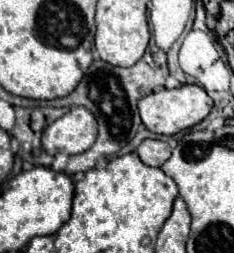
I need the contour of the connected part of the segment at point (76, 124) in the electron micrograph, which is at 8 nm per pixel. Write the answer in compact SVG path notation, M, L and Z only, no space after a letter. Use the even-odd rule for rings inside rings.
M75 106L65 116L55 120L43 130L41 144L51 156L63 152L67 156L81 154L93 146L97 138L97 120L83 108Z

